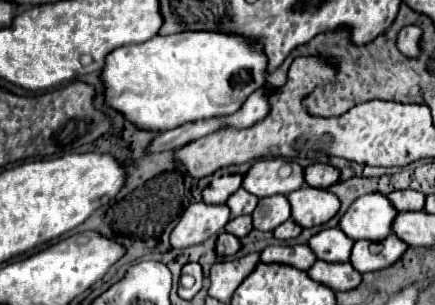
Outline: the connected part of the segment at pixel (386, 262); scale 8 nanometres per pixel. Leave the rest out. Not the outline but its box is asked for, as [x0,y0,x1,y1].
[351,235,407,273]

